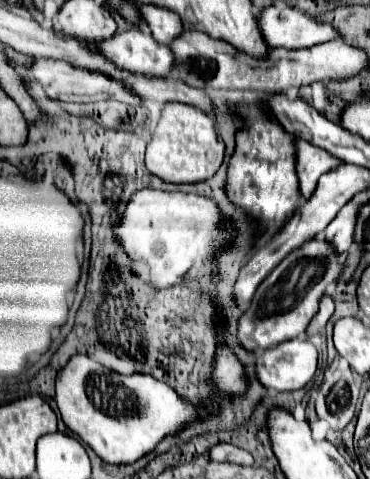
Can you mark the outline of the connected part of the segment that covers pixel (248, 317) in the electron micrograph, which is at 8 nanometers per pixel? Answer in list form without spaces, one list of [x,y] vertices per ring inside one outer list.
[[[311,239],[295,253],[289,253],[257,287],[249,307],[241,313],[237,327],[239,345],[245,351],[259,351],[303,335],[311,317],[317,313],[321,295],[333,291],[341,271],[343,263],[325,241]]]

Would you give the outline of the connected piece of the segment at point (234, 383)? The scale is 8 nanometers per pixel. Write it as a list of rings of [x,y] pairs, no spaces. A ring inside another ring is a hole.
[[[235,355],[221,357],[221,361],[217,361],[217,369],[213,373],[213,383],[227,395],[245,391],[247,383],[243,377],[243,365],[235,359]]]

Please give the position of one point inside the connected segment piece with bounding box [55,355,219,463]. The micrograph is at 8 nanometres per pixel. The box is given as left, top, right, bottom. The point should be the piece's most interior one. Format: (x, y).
(121, 417)

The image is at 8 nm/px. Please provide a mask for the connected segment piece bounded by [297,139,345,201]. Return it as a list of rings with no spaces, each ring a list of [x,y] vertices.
[[[299,139],[299,145],[297,145],[299,153],[297,153],[297,175],[299,175],[299,185],[301,185],[301,193],[303,197],[309,201],[309,197],[313,195],[315,187],[317,187],[317,181],[323,173],[343,165],[345,161],[333,157],[331,153],[327,153],[325,149],[321,147],[315,147],[311,145],[309,141],[305,139]]]

